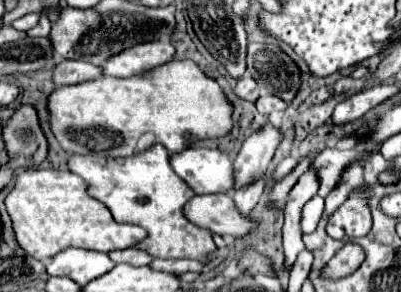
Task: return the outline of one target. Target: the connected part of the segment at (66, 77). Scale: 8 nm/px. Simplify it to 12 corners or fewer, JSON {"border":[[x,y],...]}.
{"border":[[63,60],[53,70],[57,86],[103,76],[99,66]]}

